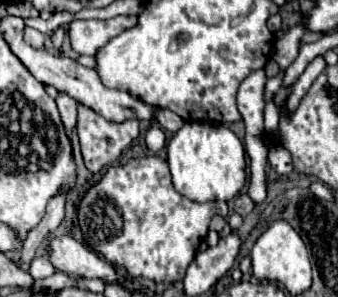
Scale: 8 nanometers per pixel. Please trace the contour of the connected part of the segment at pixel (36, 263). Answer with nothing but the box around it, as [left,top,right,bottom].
[28,255,56,281]

